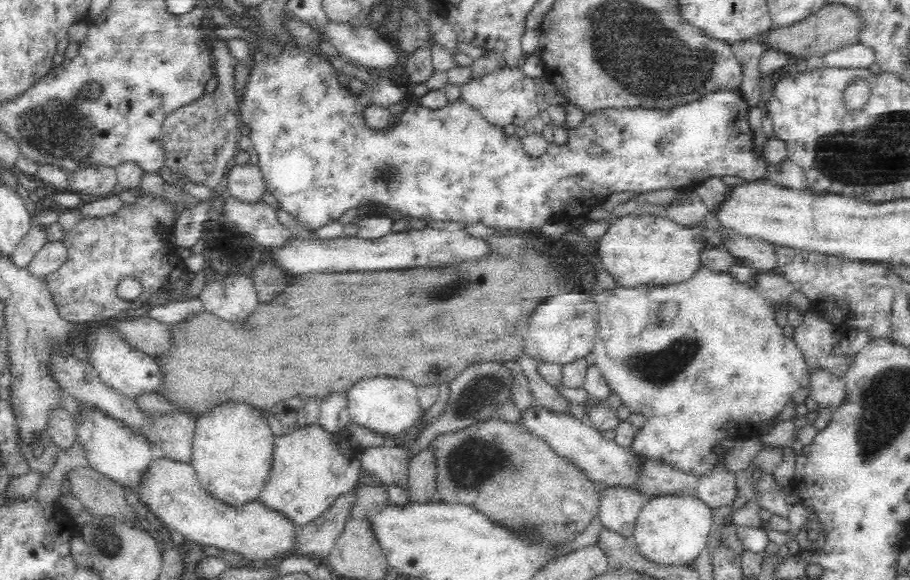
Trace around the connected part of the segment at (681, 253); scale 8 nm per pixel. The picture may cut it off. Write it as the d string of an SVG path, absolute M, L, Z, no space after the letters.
M626 214L614 221L596 248L597 264L612 276L616 286L637 287L667 282L682 282L700 265L700 252L705 245L698 230L656 214Z

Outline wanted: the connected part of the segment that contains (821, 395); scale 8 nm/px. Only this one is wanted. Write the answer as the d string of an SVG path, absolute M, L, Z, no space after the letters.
M826 370L811 372L812 390L810 396L819 408L826 408L833 414L846 402L846 381Z

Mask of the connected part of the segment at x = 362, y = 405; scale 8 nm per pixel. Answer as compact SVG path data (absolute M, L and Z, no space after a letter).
M362 378L354 386L348 388L348 410L352 422L361 424L378 432L391 435L402 429L414 426L414 422L421 417L419 404L415 395L416 388L408 380L402 378Z

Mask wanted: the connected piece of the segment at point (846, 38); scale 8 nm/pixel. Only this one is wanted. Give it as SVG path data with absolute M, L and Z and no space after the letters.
M826 3L822 8L809 14L802 20L789 25L770 27L760 34L760 42L763 48L776 50L791 55L792 58L808 59L811 56L824 56L831 50L847 44L855 43L855 34L858 32L858 17L844 5Z

